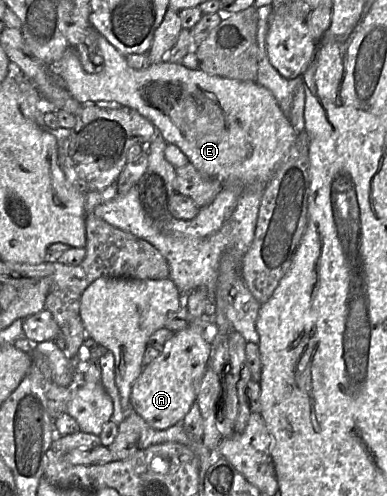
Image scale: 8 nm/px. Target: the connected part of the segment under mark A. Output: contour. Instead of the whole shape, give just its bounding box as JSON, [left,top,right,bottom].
[130,326,212,429]

